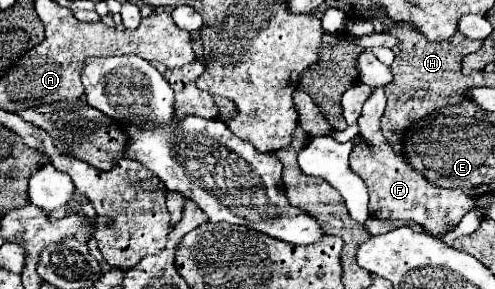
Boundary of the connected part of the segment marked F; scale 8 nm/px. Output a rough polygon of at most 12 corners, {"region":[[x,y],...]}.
{"region":[[385,91],[359,117],[349,165],[375,219],[409,219],[441,239],[475,199],[443,189],[381,133]]}

